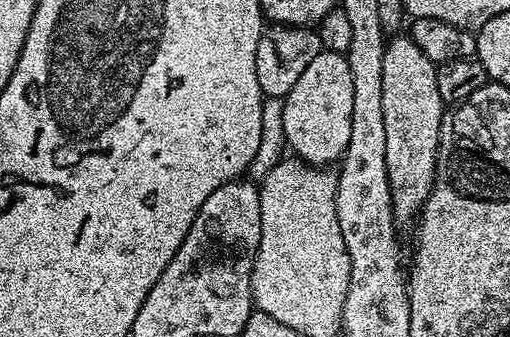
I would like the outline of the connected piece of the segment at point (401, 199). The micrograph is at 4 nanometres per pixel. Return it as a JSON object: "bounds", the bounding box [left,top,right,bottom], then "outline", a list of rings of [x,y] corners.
{"bounds":[381,36,445,224],"outline":[[[395,36],[385,48],[385,60],[381,64],[381,108],[385,112],[385,172],[389,172],[389,192],[396,223],[403,224],[418,219],[435,179],[437,144],[445,113],[441,92],[437,92],[437,66],[417,48],[410,36]]]}

